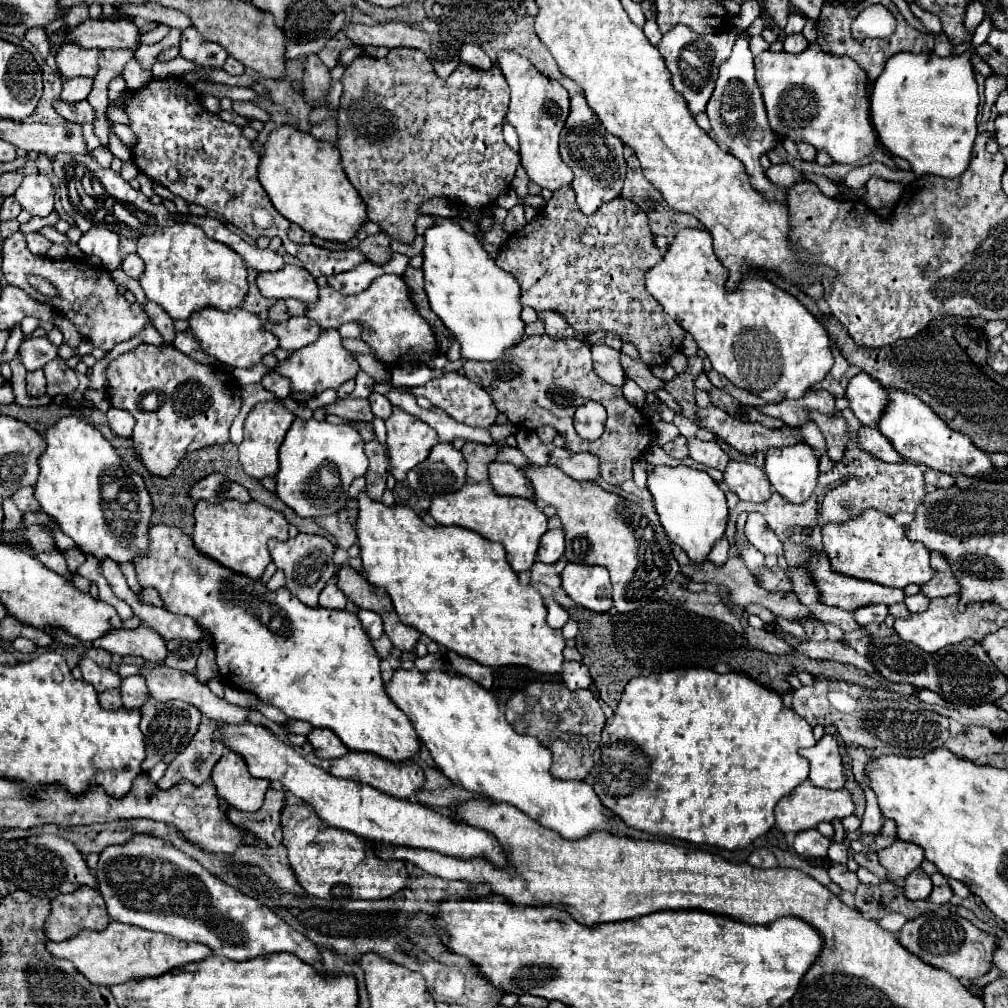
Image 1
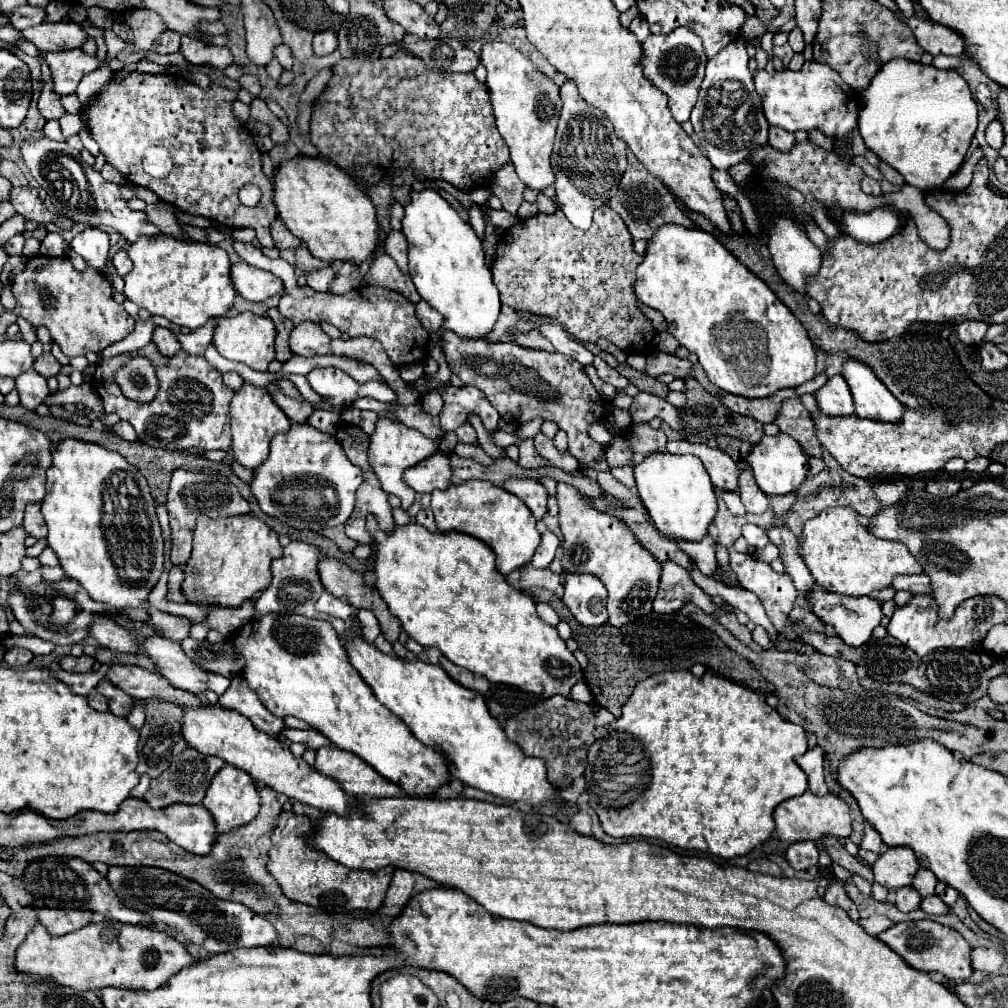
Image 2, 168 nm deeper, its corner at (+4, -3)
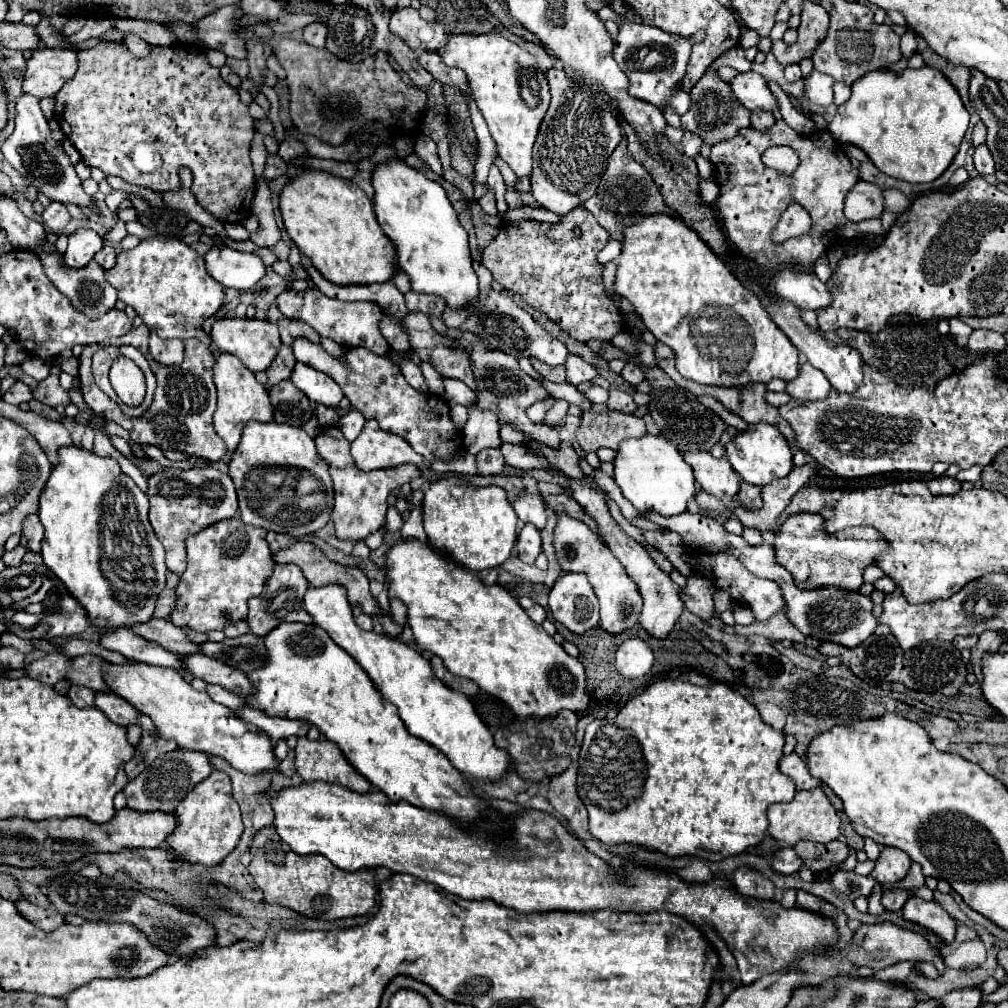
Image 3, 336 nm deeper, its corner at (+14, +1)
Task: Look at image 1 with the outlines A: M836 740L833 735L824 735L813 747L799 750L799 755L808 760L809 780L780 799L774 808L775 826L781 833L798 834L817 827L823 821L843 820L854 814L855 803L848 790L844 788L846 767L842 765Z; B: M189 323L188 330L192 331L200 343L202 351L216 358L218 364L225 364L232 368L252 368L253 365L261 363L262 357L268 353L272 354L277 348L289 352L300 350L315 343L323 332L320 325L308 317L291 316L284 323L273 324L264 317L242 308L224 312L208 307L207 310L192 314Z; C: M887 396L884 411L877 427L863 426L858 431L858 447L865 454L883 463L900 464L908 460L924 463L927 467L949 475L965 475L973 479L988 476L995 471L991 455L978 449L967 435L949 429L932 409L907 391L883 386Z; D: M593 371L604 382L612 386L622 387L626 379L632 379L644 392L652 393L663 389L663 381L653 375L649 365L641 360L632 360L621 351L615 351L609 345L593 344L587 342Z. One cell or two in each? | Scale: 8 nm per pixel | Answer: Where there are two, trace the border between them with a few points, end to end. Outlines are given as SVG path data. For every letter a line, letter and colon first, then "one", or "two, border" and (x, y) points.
A: two, border (808, 780), (818, 787), (828, 789), (843, 788)
B: two, border (265, 319), (263, 325), (278, 340), (279, 347)
C: two, border (876, 428), (891, 444), (906, 459)
D: two, border (620, 352), (618, 362), (627, 378)

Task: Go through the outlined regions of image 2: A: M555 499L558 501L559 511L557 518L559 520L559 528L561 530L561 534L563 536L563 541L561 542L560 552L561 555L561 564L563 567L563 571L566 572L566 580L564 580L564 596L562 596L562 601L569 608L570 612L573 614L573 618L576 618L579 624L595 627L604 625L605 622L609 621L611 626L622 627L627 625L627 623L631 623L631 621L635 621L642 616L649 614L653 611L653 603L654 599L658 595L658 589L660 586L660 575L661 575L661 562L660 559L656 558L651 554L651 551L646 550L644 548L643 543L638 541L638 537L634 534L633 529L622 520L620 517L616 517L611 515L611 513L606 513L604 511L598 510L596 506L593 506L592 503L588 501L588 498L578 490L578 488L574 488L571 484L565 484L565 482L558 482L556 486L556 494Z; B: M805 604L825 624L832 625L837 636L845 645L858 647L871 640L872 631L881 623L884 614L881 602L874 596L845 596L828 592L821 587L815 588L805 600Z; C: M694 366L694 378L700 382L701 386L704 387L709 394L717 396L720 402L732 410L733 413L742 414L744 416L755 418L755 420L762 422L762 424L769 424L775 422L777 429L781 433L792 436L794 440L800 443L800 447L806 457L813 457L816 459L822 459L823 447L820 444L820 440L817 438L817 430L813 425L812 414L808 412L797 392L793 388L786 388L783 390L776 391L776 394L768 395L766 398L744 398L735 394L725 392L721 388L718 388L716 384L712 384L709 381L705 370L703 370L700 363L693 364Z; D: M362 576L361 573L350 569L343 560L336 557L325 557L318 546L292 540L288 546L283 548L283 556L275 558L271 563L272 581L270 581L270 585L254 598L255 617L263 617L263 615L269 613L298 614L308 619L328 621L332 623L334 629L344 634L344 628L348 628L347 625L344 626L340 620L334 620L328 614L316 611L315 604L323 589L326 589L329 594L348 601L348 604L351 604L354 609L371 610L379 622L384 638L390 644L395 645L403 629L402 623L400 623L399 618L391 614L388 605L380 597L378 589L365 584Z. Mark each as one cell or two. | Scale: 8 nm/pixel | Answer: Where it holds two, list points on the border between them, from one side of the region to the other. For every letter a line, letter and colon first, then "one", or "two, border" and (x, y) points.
A: two, border (567, 573), (569, 571), (591, 573), (603, 583), (607, 590), (606, 611), (609, 620)
B: one
C: two, border (798, 397), (789, 397), (780, 405), (775, 421)
D: two, border (324, 556), (317, 563), (319, 580), (323, 588)

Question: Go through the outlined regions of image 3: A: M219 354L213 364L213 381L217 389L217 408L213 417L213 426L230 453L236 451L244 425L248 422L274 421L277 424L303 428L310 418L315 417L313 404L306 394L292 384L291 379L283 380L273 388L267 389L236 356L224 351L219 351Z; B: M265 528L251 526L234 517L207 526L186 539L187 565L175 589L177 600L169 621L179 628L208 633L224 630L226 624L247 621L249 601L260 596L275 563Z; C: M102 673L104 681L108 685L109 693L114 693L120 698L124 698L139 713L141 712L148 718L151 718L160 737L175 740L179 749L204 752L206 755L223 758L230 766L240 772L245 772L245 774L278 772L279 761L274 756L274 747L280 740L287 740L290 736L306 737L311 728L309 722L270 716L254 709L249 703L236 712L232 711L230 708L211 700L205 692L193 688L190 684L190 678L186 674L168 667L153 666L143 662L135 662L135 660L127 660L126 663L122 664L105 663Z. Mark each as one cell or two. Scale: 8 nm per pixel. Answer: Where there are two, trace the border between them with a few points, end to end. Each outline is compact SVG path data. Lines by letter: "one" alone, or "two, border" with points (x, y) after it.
A: two, border (269, 389), (268, 398), (272, 408), (273, 420)
B: one
C: two, border (236, 712), (243, 721), (261, 729), (267, 735), (273, 747)

